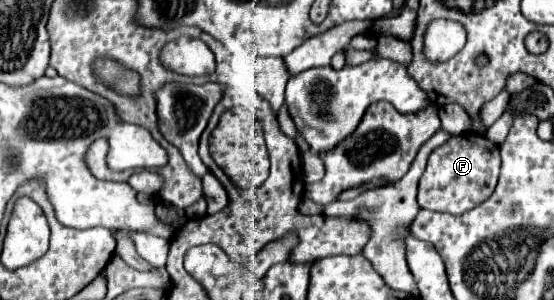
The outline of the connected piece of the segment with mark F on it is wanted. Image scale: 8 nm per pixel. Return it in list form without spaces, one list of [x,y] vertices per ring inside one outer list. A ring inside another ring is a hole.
[[[464,132],[452,136],[444,146],[436,148],[430,158],[424,176],[418,184],[418,204],[426,210],[462,214],[470,206],[482,204],[496,188],[500,174],[500,152],[486,136],[476,132]]]

